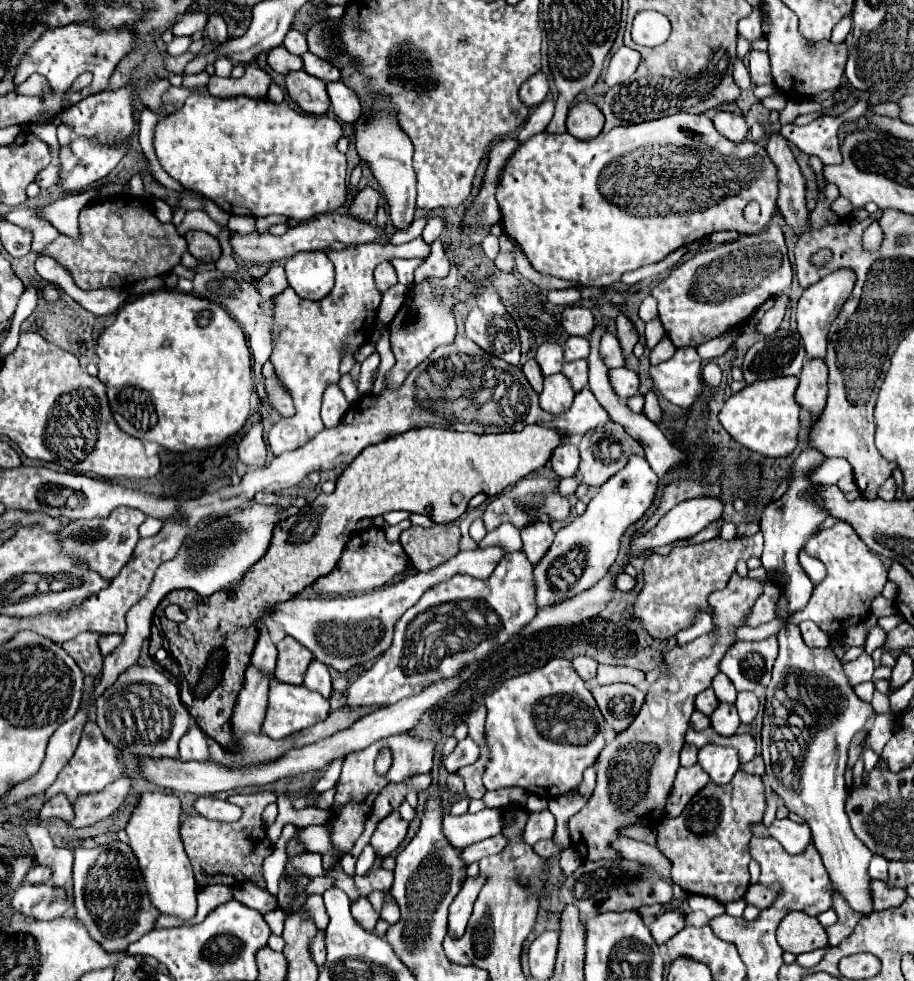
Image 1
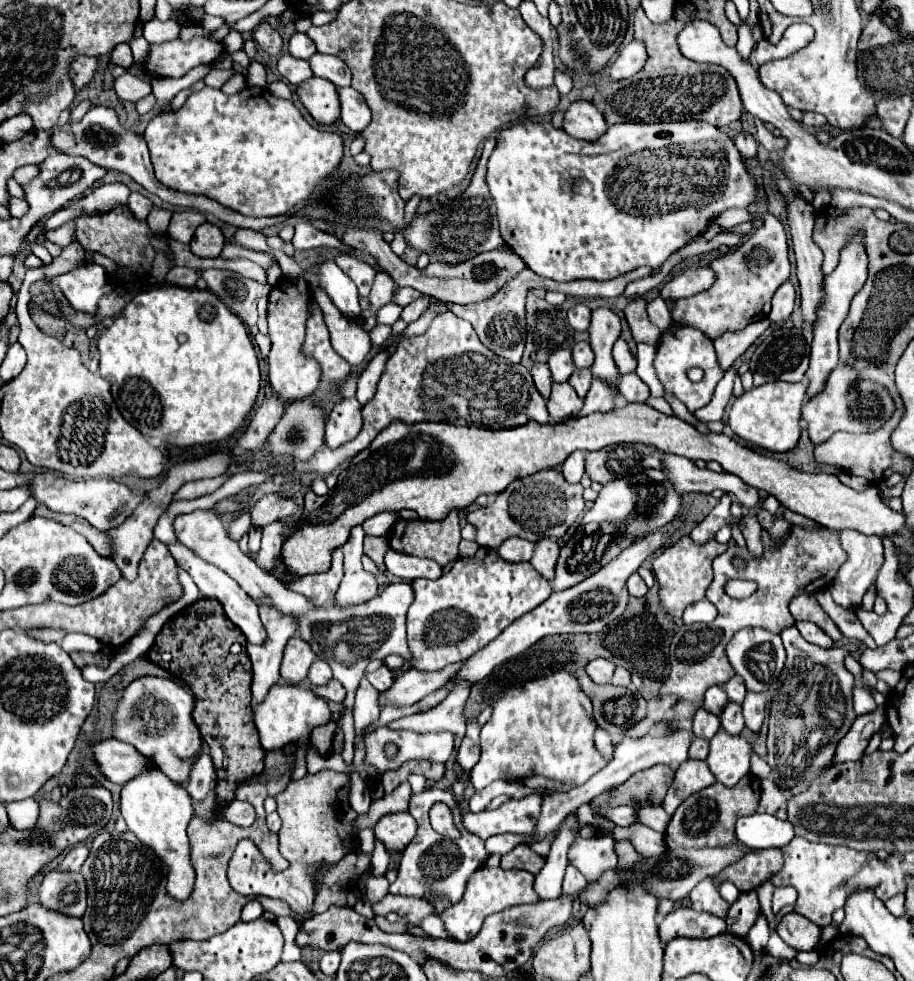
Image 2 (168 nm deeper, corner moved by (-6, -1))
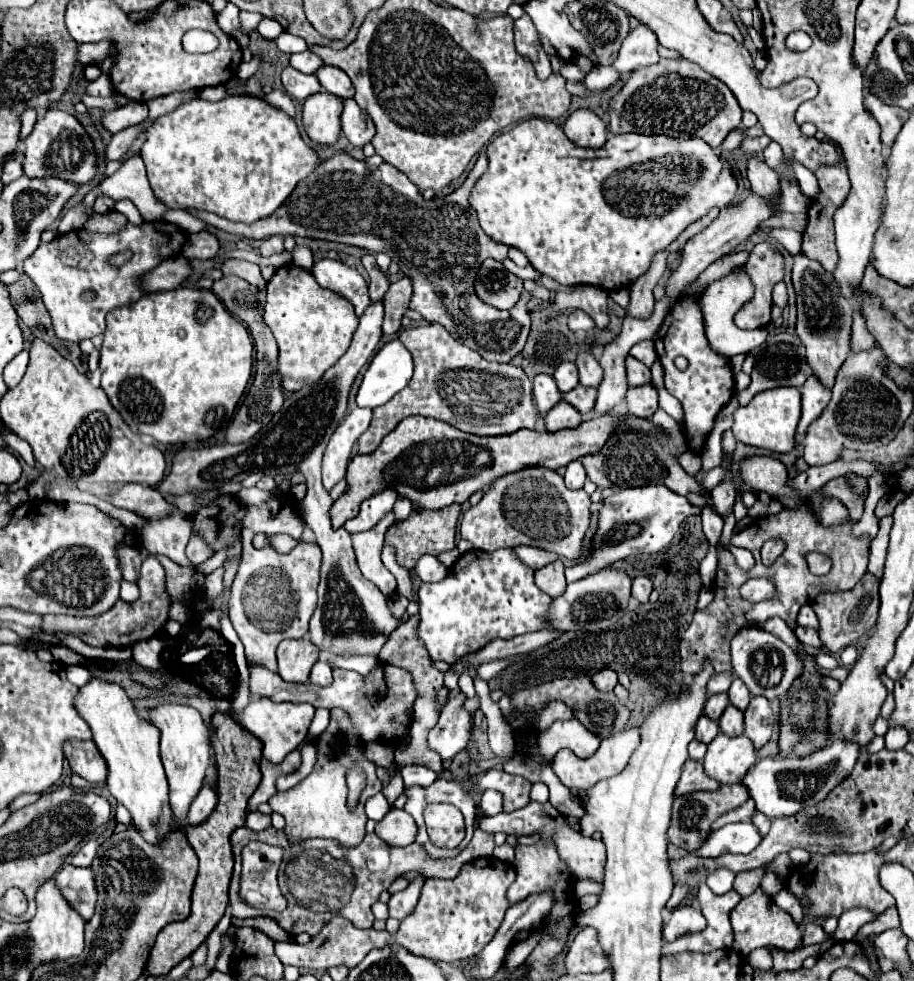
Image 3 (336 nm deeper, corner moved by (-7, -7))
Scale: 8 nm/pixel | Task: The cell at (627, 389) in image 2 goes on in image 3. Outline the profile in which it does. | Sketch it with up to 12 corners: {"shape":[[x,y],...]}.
{"shape":[[646,383],[626,393],[628,413],[652,417],[658,391]]}

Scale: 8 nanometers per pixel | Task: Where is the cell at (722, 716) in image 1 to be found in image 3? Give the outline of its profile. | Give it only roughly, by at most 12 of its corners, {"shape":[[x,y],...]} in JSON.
{"shape":[[728,705],[718,725],[728,737],[742,735],[744,713]]}

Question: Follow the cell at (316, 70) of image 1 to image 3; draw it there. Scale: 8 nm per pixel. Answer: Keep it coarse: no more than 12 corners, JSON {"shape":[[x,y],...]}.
{"shape":[[322,65],[316,77],[324,91],[348,99],[352,81],[338,67]]}

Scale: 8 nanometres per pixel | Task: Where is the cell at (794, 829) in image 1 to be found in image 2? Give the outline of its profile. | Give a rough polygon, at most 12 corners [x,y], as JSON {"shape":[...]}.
{"shape":[[773,815],[739,817],[735,839],[753,849],[785,847],[795,837]]}

